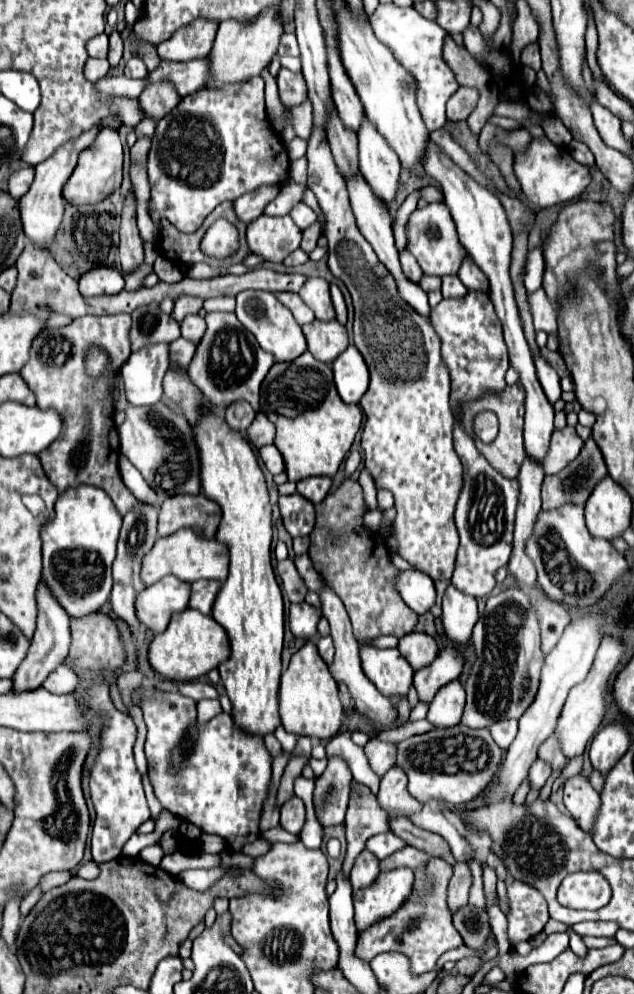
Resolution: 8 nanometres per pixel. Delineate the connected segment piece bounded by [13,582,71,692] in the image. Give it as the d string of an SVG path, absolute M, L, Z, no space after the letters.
M41 582L37 588L37 604L39 604L39 616L37 616L37 630L29 648L27 658L23 660L23 664L17 668L15 676L13 676L13 690L23 692L23 690L35 690L39 688L45 678L65 662L67 654L69 654L69 644L71 644L71 630L69 630L69 616L67 612L63 612L63 608L59 606L59 602L51 596L49 588Z

